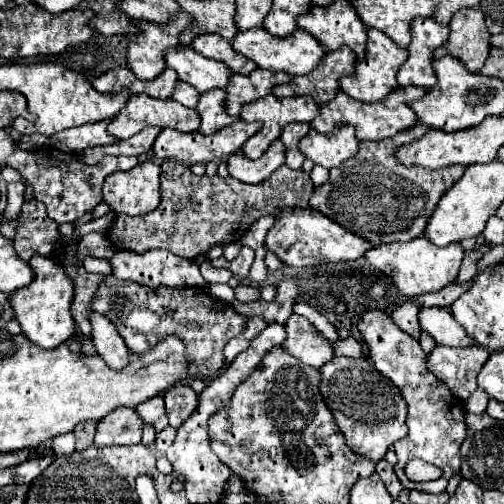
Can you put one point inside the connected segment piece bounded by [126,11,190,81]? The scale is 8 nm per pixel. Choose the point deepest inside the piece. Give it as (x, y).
(146, 51)

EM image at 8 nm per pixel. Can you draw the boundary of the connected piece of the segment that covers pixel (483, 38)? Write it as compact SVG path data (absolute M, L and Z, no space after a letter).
M480 9L456 11L448 29L450 37L442 47L436 49L434 59L452 55L454 59L462 61L468 71L476 73L486 61L486 55L490 51L490 33L486 31L482 11Z

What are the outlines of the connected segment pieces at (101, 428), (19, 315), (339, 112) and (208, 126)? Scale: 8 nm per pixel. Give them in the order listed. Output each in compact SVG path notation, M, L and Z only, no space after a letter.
M126 407L114 409L106 419L98 421L94 445L136 445L142 439L142 421L136 411Z
M34 255L30 259L30 267L34 271L34 279L30 285L22 287L8 295L8 301L14 309L14 317L20 323L22 331L34 341L34 345L42 349L54 349L60 343L74 337L74 319L70 315L70 299L74 297L74 285L70 277L64 273L62 265L54 263L48 257Z
M396 85L394 91L390 91L390 95L386 95L386 99L380 99L378 103L362 103L358 99L352 99L344 91L338 91L332 101L320 105L320 115L310 121L310 127L316 129L318 133L330 133L338 123L346 123L356 129L356 137L360 141L364 141L364 139L382 141L416 123L416 115L414 115L414 111L410 111L408 103L414 99L420 99L424 93L426 93L424 89L414 87L414 85Z
M210 89L200 95L200 101L196 105L196 111L202 119L198 133L212 135L214 131L218 131L234 121L230 115L226 115L224 99L226 99L224 89Z

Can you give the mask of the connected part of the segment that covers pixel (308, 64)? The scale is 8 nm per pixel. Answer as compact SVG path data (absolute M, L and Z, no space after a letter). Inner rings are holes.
M252 27L248 31L240 31L232 39L232 47L236 53L254 61L260 69L284 71L292 77L294 75L306 75L306 71L312 71L318 65L318 59L322 59L322 55L324 55L324 51L322 51L322 47L318 47L316 39L310 33L302 31L300 27L294 29L294 33L290 33L286 37L274 37L264 27Z

